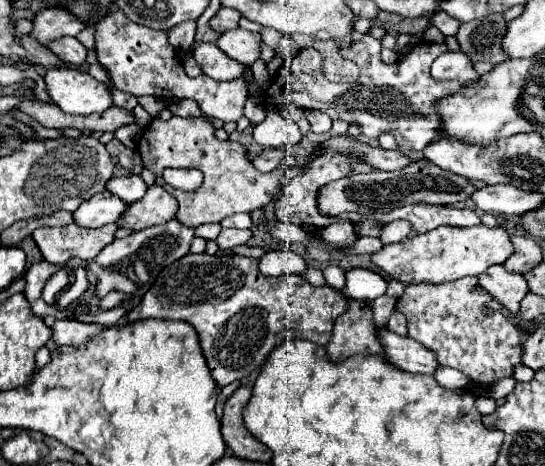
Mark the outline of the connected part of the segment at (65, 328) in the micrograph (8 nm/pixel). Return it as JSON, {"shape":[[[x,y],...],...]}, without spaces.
{"shape":[[[62,319],[62,321],[54,321],[52,339],[54,339],[56,345],[78,347],[80,343],[88,341],[98,331],[102,331],[102,327],[80,323],[80,321],[74,321],[74,319]]]}

